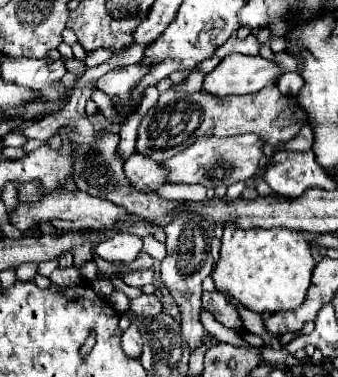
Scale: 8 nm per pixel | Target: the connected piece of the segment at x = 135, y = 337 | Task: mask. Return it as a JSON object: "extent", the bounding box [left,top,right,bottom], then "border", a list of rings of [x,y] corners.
{"extent":[122,325,142,357],"border":[[[130,325],[128,331],[122,335],[122,351],[128,357],[140,357],[140,353],[142,353],[142,339],[134,325]]]}

